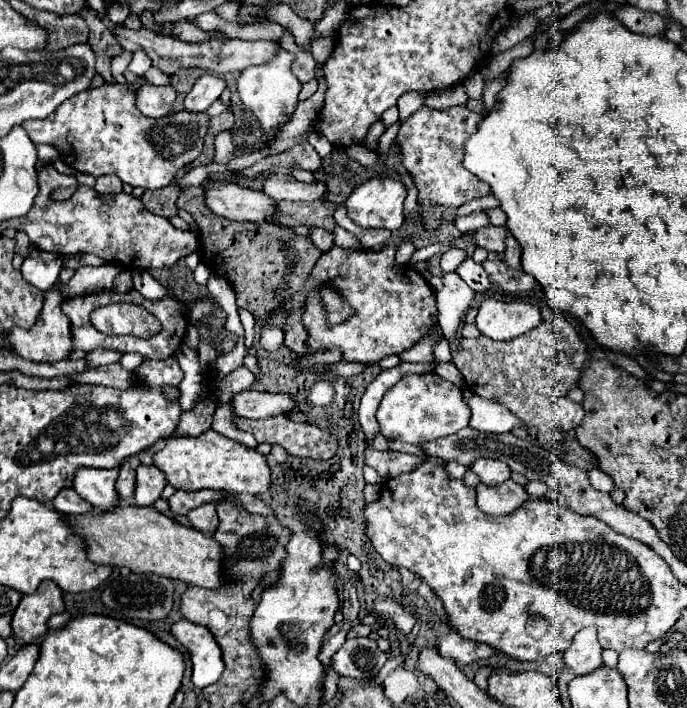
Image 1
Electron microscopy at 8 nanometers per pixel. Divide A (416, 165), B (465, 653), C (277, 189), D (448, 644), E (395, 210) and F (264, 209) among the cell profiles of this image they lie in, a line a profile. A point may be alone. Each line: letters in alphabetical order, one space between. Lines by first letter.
A
B D
C
E
F

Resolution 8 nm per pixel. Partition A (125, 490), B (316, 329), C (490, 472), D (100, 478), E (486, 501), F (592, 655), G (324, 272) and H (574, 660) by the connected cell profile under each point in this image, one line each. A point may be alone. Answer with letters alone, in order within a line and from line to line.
A
B G
C
D
E
F H

